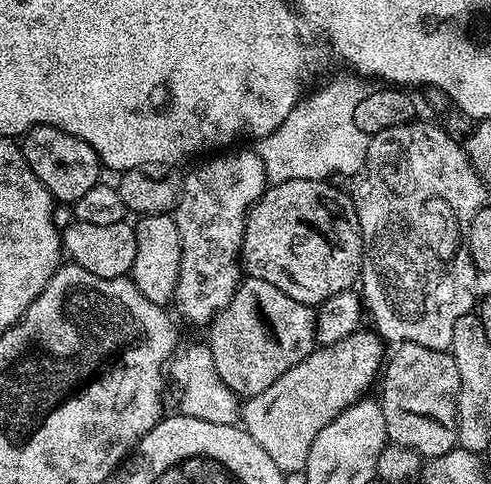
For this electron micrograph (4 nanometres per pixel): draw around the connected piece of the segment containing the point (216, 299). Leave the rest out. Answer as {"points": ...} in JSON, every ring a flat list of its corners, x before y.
{"points":[[258,150,230,151,216,154,219,155,216,159,193,168,181,179,179,202,175,204,173,212,177,233,181,233,181,269,173,303,174,306,179,306,180,313,191,323,210,324,229,305,241,282,241,252,247,215,256,201,263,198,263,192,269,186,265,165]]}

